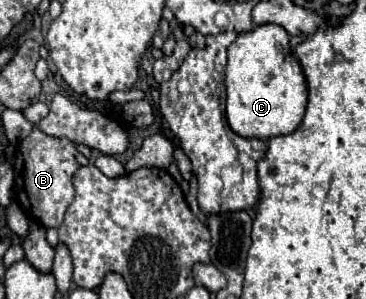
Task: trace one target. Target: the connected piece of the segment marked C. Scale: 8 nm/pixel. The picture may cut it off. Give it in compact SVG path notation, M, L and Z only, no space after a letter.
M262 24L238 34L228 48L226 64L226 120L244 138L268 140L290 134L304 118L308 86L302 66L290 48L290 36L282 26Z

